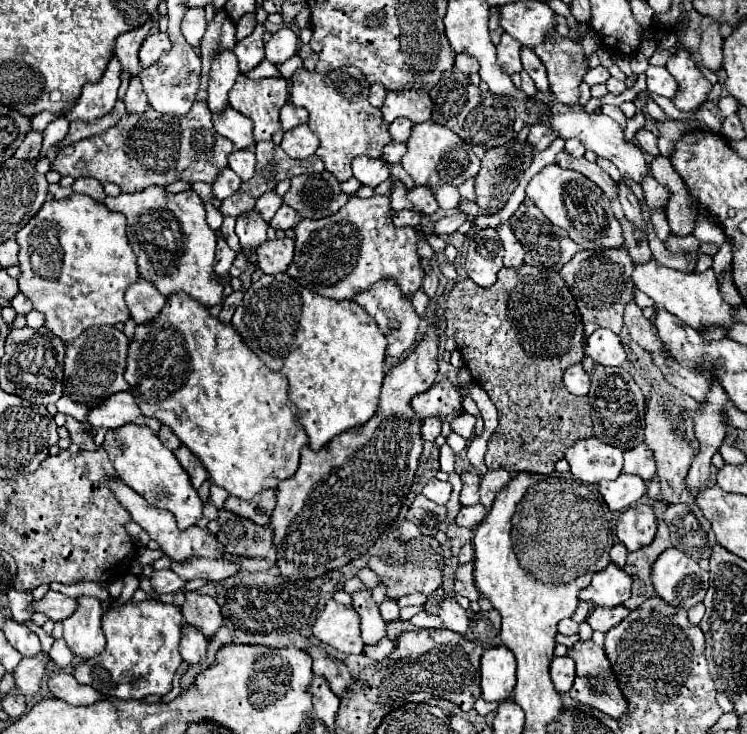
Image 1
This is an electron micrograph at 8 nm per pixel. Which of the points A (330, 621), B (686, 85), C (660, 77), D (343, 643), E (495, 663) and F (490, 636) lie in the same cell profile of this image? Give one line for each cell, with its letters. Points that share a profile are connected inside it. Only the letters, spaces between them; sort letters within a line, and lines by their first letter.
A D
B
C
E
F

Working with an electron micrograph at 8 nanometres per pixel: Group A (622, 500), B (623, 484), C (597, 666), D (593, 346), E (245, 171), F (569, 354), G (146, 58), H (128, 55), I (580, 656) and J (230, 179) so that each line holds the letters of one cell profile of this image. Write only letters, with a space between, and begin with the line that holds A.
A B
C I
D
E
F
G
H
J

